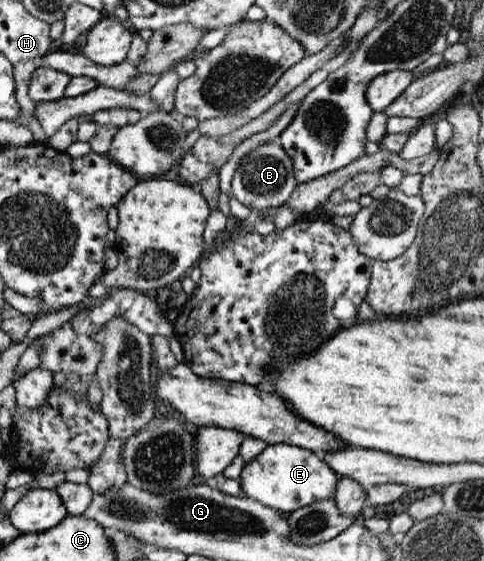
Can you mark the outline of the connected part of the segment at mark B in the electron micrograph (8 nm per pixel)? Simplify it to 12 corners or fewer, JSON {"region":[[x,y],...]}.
{"region":[[272,139],[238,160],[230,197],[251,212],[281,205],[296,184]]}

